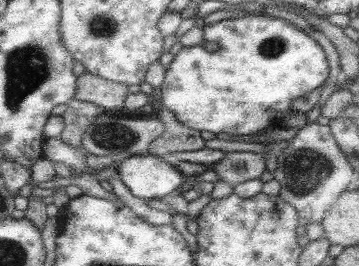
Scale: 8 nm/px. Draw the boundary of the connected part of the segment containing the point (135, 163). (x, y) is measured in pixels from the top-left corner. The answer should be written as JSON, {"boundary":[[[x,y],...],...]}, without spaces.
{"boundary":[[[147,152],[120,160],[117,169],[123,184],[135,196],[146,200],[161,199],[184,183],[184,175],[175,167],[175,162],[164,161]]]}

